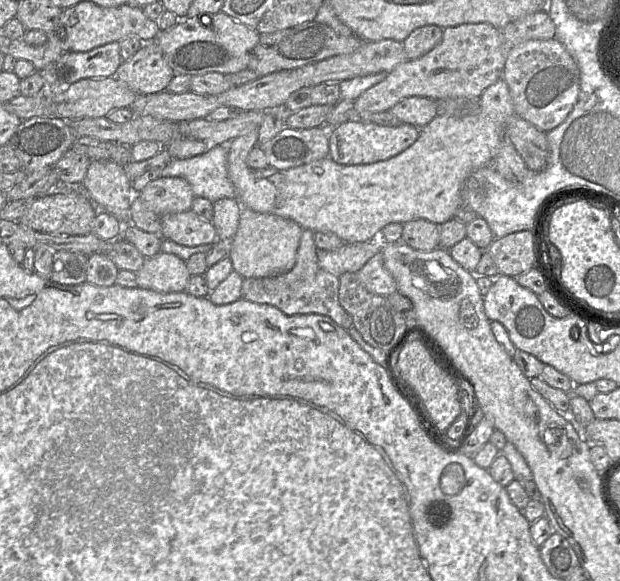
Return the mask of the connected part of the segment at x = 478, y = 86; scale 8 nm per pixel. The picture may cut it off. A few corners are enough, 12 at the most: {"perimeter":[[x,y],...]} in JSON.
{"perimeter":[[488,23],[443,29],[355,101],[356,114],[412,96],[479,98],[503,77]]}

